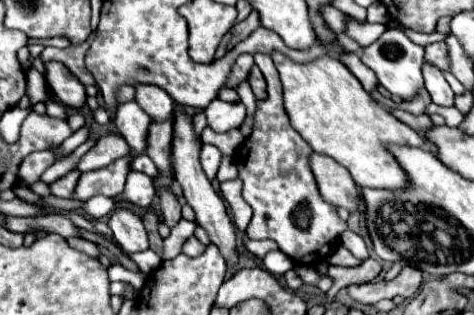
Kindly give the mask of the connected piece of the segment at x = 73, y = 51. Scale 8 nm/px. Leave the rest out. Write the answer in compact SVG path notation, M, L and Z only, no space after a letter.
M93 32L84 44L78 44L78 46L76 46L76 44L72 44L72 46L64 48L64 50L48 46L48 48L44 48L44 52L42 52L40 56L42 56L42 60L44 60L44 62L58 60L58 62L66 64L66 66L74 72L74 76L78 76L78 80L80 80L84 86L96 84L96 82L94 82L94 76L92 76L92 74L86 70L86 66L84 66L84 54L86 54L86 50L90 48L95 36L96 32Z

